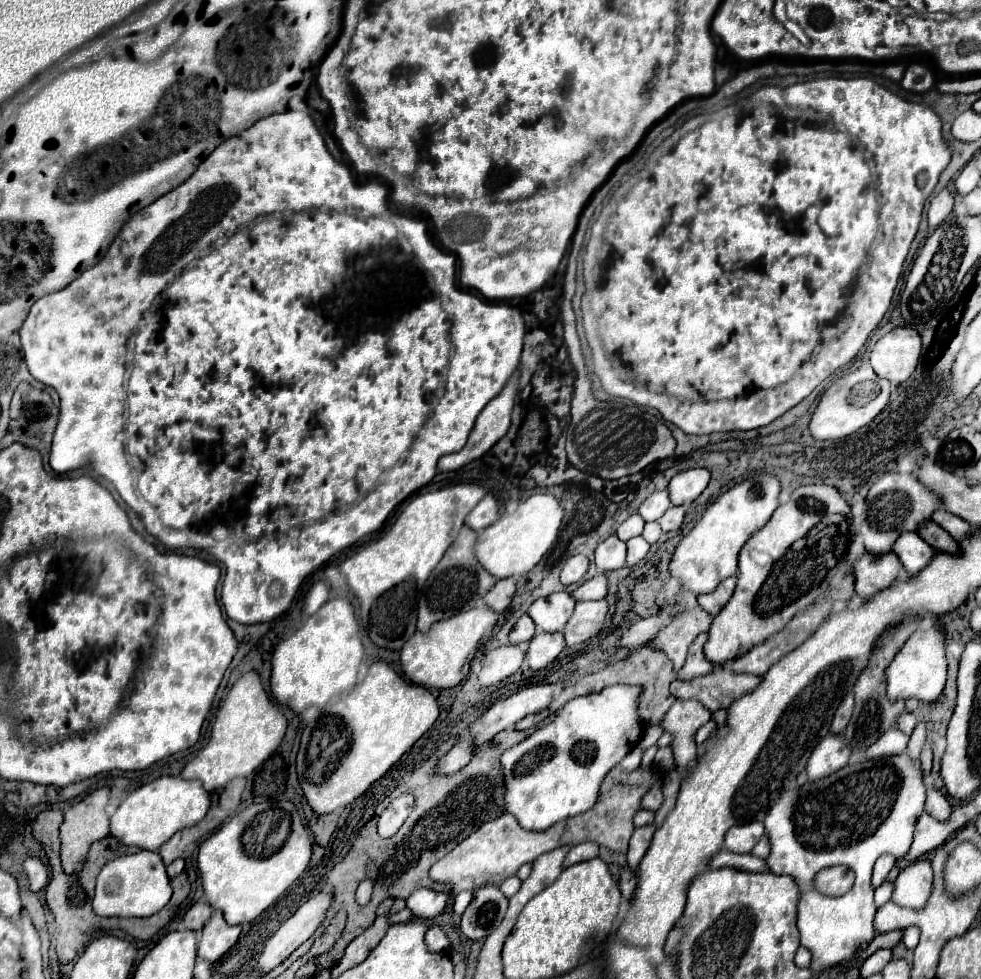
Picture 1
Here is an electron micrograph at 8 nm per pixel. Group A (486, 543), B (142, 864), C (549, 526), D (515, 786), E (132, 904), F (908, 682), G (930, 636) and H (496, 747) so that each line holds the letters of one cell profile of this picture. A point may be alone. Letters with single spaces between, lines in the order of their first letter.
A C
B E
D
F G
H

